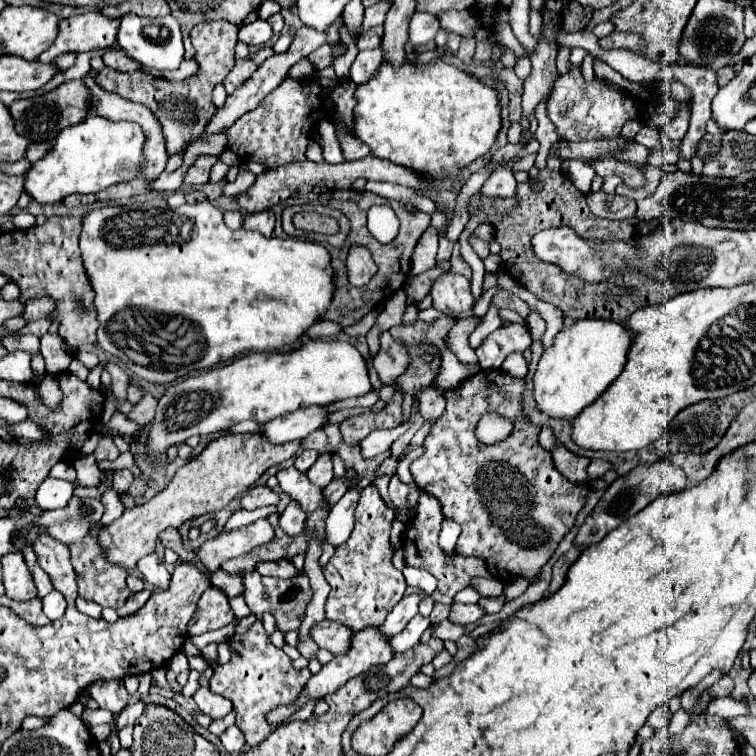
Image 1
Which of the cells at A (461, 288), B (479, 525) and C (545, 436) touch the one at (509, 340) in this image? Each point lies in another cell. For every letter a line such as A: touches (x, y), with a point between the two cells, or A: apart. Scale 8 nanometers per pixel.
A: apart
B: touches (490, 368)
C: apart

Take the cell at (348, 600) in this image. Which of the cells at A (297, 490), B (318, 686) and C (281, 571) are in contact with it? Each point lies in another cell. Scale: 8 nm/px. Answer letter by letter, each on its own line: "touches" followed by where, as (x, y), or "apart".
A: touches (330, 558)
B: touches (365, 628)
C: apart

